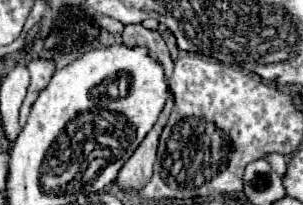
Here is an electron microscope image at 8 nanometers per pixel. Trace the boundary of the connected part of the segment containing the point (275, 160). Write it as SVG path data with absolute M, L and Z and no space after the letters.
M270 154L266 160L268 160L268 162L270 162L270 166L278 172L278 176L280 176L280 178L284 178L284 176L286 176L286 158L284 158L282 154Z

